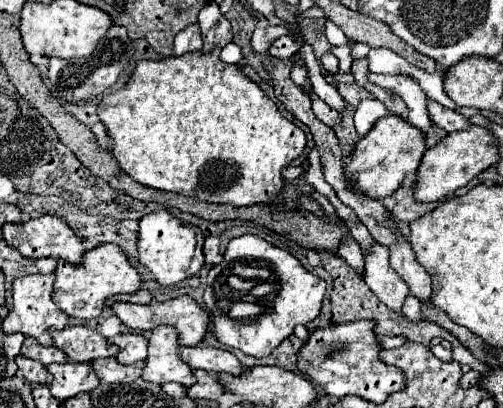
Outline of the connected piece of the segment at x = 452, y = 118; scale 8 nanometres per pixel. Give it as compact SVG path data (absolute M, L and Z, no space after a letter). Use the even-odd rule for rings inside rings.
M428 99L428 109L430 109L432 121L434 121L440 129L444 129L444 131L448 131L448 133L452 133L452 131L462 131L462 129L466 129L466 127L472 125L470 119L466 119L464 115L460 115L460 113L456 113L456 111L452 111L452 109L446 109L446 107L442 107L440 103L436 103L436 101L432 101L432 99Z

